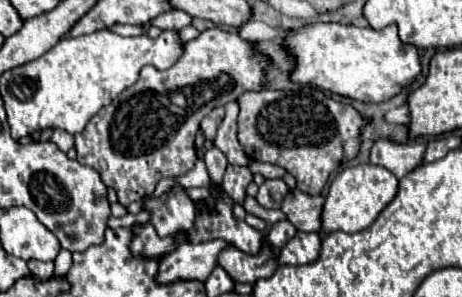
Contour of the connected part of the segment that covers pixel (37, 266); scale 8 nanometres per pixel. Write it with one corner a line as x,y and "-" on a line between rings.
29,260
29,262
27,262
27,266
29,266
29,270
31,270
35,276
39,276
39,278
43,278
43,280
47,280
47,278
51,278
51,276
53,276
53,262

